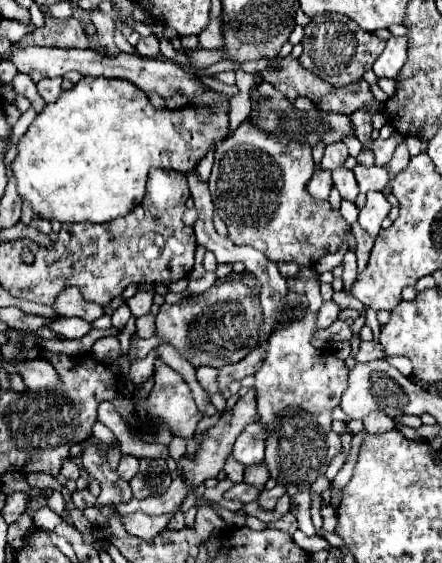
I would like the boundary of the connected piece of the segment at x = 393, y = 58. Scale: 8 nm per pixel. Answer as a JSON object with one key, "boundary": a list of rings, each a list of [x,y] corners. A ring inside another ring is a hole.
{"boundary":[[[392,36],[386,42],[384,52],[374,62],[374,74],[378,78],[396,78],[396,74],[402,70],[406,62],[406,48],[408,48],[408,38]]]}

